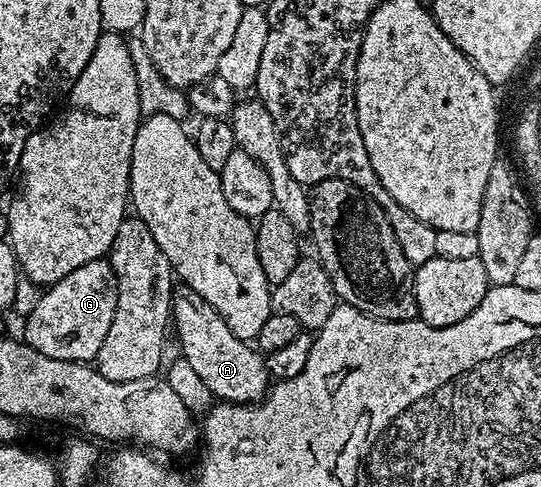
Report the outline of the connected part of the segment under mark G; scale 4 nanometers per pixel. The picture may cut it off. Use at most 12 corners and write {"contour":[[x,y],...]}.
{"contour":[[109,258],[43,291],[22,331],[49,359],[97,360],[116,317]]}

